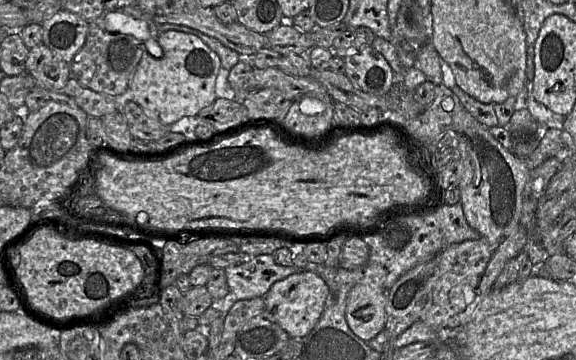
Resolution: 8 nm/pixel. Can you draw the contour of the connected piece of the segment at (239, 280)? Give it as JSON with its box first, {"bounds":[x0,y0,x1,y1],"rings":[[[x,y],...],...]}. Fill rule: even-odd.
{"bounds":[224,254,303,300],"rings":[[[272,254],[257,255],[240,264],[230,265],[224,270],[229,290],[237,300],[264,297],[275,282],[296,272],[303,271],[297,269],[294,265],[281,266],[277,264]]]}

